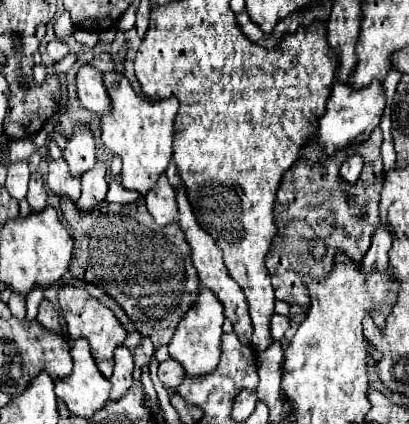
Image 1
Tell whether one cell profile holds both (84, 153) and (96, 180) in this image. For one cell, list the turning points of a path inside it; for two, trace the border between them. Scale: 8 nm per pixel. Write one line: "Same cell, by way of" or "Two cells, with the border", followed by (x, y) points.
Two cells, with the border (80, 178), (85, 173), (89, 173), (90, 170), (93, 170), (94, 166), (97, 164), (97, 161)

